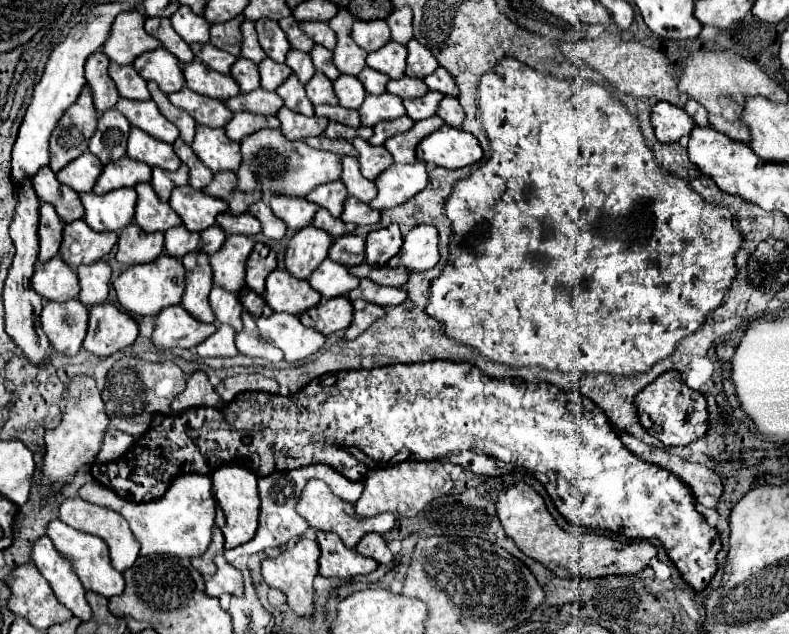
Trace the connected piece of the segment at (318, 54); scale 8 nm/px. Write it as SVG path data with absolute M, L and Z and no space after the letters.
M314 45L314 49L310 51L310 57L314 61L316 71L322 71L330 81L336 81L340 71L332 65L332 51L326 51L322 45Z

